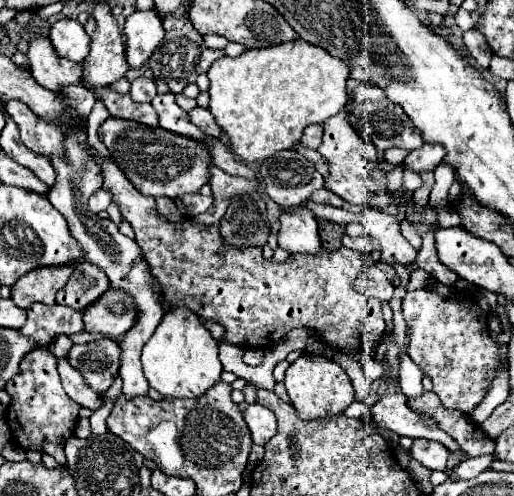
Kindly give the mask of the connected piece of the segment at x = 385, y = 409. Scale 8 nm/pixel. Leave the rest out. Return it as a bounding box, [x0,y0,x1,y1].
[371,344,457,451]

